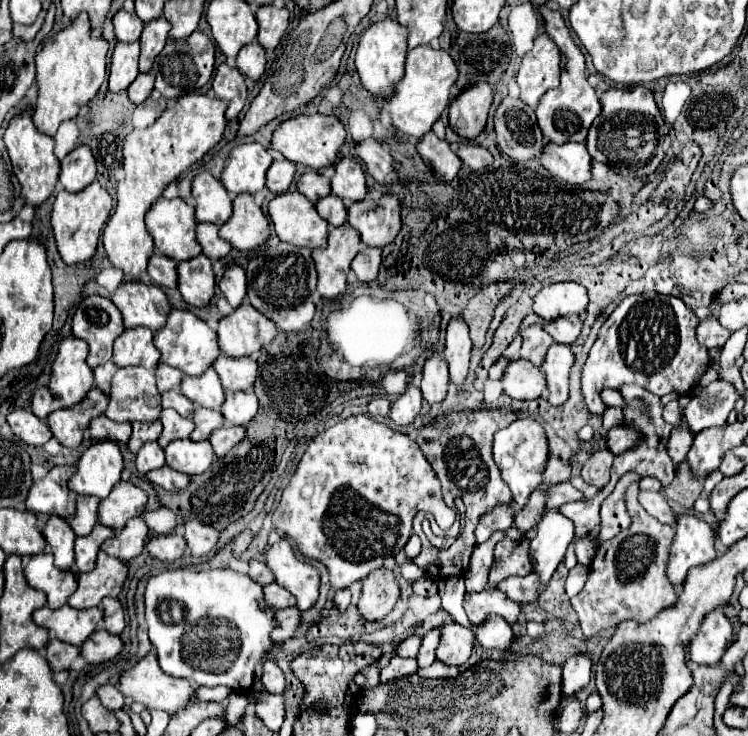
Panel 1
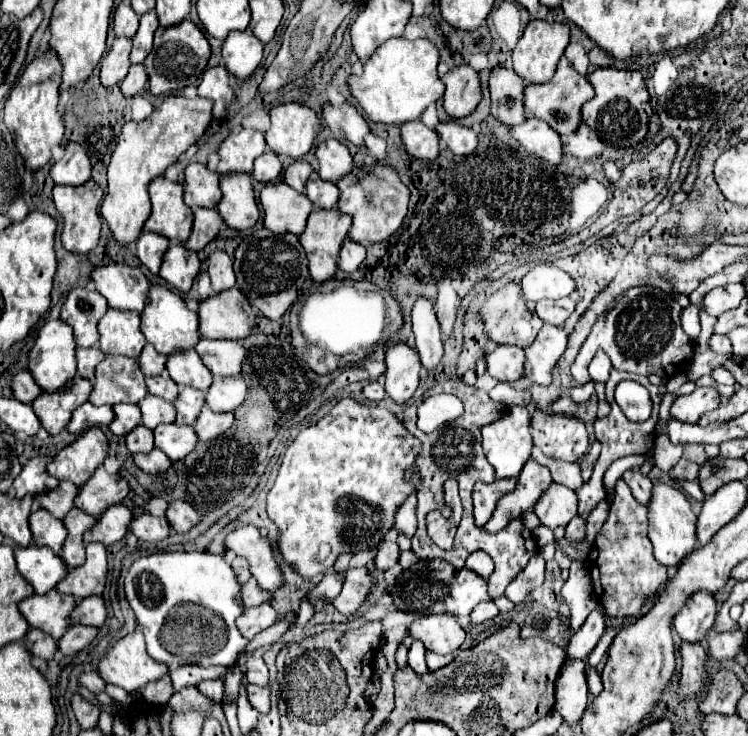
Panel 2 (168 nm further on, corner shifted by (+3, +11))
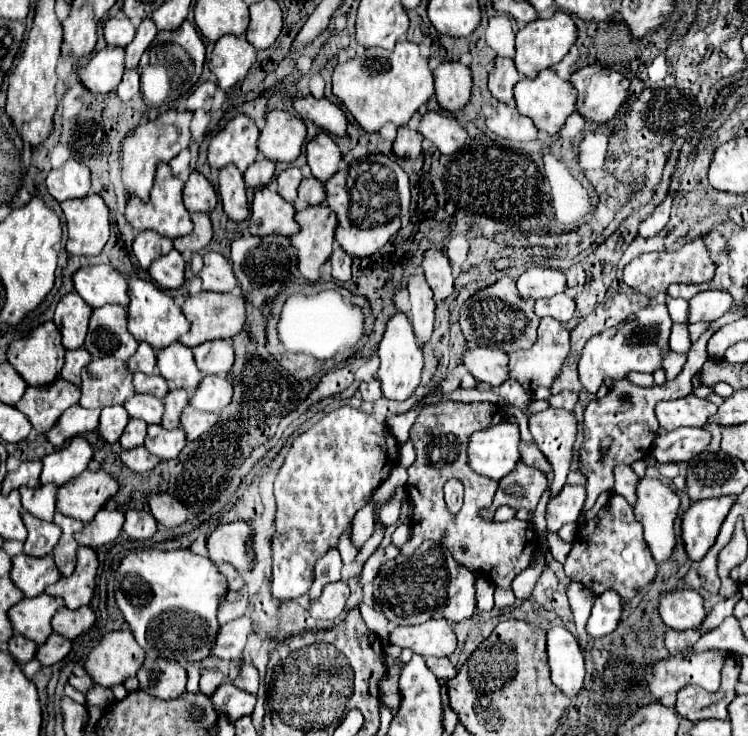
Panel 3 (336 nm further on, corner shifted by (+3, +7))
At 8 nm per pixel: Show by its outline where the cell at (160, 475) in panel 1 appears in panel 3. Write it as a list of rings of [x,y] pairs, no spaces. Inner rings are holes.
[[[145,446],[133,448],[133,450],[123,450],[121,460],[133,472],[149,472],[151,468],[155,468],[155,464],[159,464],[159,458],[153,456],[151,452],[147,452]]]

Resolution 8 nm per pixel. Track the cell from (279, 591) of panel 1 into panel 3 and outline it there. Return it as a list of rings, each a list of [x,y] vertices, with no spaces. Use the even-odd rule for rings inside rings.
[[[229,592],[227,596],[227,602],[223,602],[221,610],[219,610],[219,622],[225,624],[233,618],[239,618],[241,614],[245,614],[247,610],[247,594],[241,592]]]

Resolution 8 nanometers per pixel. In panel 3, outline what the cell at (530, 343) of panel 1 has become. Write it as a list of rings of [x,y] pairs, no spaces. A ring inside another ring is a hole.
[[[501,278],[495,284],[483,288],[475,296],[471,296],[463,308],[459,318],[461,330],[469,342],[469,346],[487,346],[499,348],[503,352],[515,352],[531,348],[537,340],[539,318],[533,312],[533,300],[523,300],[515,288],[511,278]]]

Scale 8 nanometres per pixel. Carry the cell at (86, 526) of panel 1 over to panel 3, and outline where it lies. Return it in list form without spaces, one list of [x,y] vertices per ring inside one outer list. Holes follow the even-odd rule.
[[[45,484],[39,486],[39,488],[19,488],[21,492],[21,504],[23,508],[45,520],[45,522],[53,522],[53,514],[55,514],[55,496],[59,492],[59,486],[55,484]]]

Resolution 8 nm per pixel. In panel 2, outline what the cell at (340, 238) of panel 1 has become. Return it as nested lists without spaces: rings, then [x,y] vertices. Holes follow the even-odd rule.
[[[313,210],[299,242],[309,258],[309,274],[315,282],[325,282],[337,272],[337,254],[351,226],[351,216],[331,210]]]

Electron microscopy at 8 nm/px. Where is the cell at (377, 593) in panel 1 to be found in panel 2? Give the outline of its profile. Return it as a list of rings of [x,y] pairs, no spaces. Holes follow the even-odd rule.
[[[351,568],[345,574],[343,590],[339,592],[339,596],[333,598],[331,604],[337,608],[337,612],[351,616],[365,600],[365,594],[371,590],[371,584],[373,584],[373,578],[367,572],[367,568]]]

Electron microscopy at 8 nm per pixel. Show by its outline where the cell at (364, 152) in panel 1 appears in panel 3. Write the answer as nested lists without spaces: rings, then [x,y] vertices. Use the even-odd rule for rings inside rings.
[[[305,96],[295,100],[295,110],[299,112],[301,118],[309,118],[311,122],[315,122],[319,128],[327,130],[333,136],[339,136],[339,138],[347,136],[349,120],[345,112],[339,108],[339,104],[327,98],[317,100],[313,96]]]

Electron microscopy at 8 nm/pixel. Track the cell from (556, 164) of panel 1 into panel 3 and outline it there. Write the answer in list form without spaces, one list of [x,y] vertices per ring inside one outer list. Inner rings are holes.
[[[501,102],[497,104],[497,114],[487,120],[487,128],[497,136],[513,142],[529,142],[539,136],[539,130],[531,118],[521,116],[513,106]]]

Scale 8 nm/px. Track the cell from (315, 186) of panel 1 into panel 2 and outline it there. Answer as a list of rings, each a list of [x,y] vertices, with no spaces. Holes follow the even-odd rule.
[[[295,160],[293,164],[287,166],[287,170],[283,172],[283,182],[287,182],[291,188],[295,188],[297,192],[303,192],[305,182],[309,180],[313,168],[305,162],[305,160]]]

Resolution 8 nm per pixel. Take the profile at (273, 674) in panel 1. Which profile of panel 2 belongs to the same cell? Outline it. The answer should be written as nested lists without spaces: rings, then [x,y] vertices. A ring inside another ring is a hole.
[[[259,652],[253,654],[253,656],[245,662],[245,666],[247,666],[245,678],[247,678],[249,684],[267,686],[267,682],[269,682],[269,670],[267,670],[267,666],[265,666],[265,662],[263,662],[263,658],[261,658]]]

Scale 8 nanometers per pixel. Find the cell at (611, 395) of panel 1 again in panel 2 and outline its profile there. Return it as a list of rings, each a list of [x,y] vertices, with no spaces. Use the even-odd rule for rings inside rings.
[[[587,382],[587,384],[583,384],[583,386],[575,386],[575,388],[571,388],[567,394],[569,394],[569,398],[571,398],[571,402],[575,402],[575,404],[579,404],[579,402],[585,402],[591,394],[593,394],[593,382]]]

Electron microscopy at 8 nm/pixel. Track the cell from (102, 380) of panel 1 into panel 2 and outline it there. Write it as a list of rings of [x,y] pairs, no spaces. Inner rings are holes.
[[[91,346],[91,348],[75,348],[75,356],[77,356],[77,372],[79,376],[87,378],[87,380],[93,380],[93,372],[95,372],[95,364],[99,364],[105,354],[99,352],[97,346]]]

